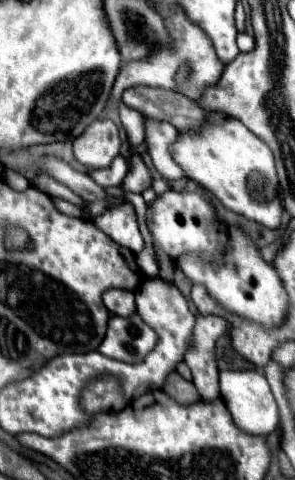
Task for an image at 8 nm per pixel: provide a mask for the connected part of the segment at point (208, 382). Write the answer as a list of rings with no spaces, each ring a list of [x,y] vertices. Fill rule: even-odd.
[[[198,316],[184,362],[194,374],[194,386],[206,402],[218,400],[218,368],[214,358],[214,342],[228,334],[230,322],[220,316]]]

